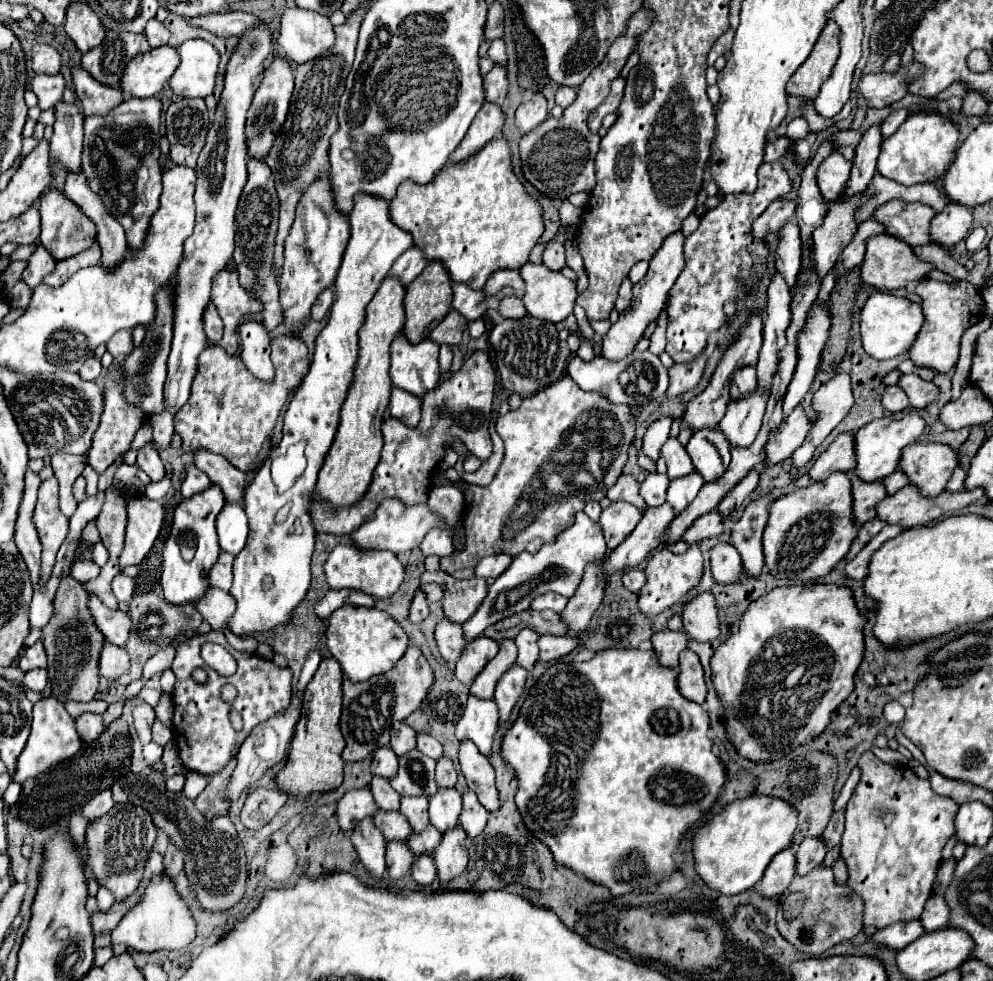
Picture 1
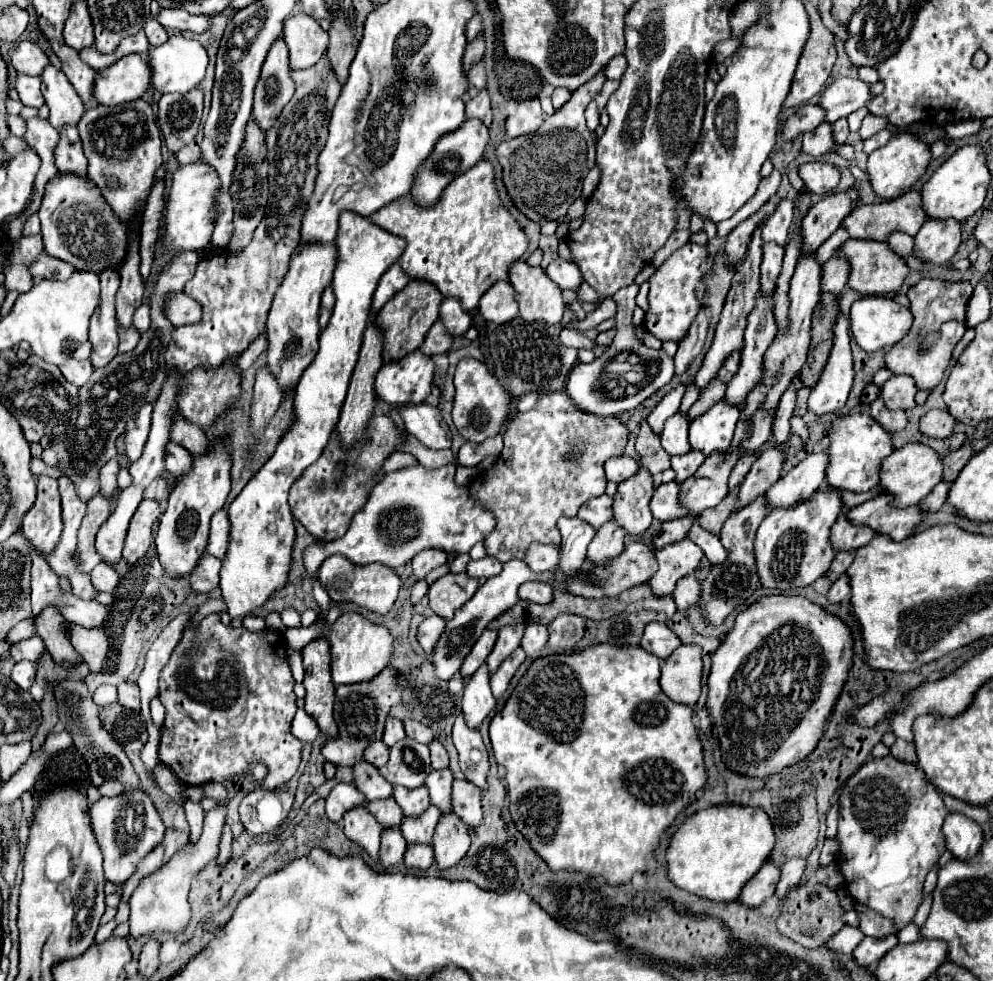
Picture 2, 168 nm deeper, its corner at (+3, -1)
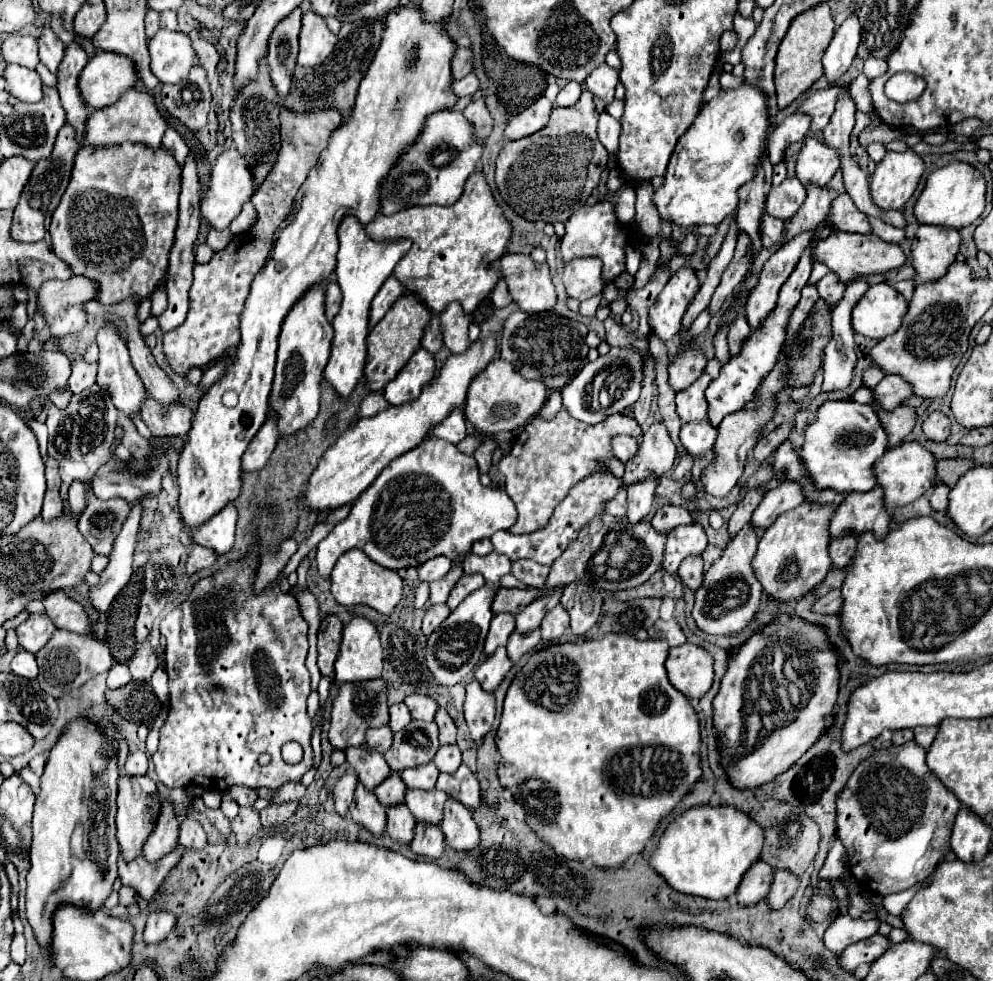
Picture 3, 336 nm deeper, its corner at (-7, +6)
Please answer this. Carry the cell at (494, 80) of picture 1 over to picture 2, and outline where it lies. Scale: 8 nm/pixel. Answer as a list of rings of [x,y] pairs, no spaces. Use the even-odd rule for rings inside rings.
[[[485,88],[479,90],[479,94],[467,102],[465,112],[467,112],[467,118],[479,118],[479,120],[483,120],[487,126],[491,126],[493,112],[491,112],[491,98],[489,98],[489,92],[487,92]]]

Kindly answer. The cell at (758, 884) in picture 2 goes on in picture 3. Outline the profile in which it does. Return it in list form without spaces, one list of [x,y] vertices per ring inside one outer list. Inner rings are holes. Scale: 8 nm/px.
[[[757,861],[749,867],[749,871],[743,875],[743,881],[739,883],[739,889],[735,893],[735,899],[739,905],[755,905],[765,899],[767,887],[771,887],[775,871],[767,867],[767,863]]]

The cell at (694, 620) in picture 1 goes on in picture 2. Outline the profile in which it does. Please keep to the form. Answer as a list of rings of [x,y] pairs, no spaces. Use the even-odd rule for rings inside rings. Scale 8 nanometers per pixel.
[[[691,574],[689,578],[681,578],[681,582],[677,582],[677,588],[673,592],[673,600],[679,612],[687,612],[689,608],[697,606],[699,596],[701,596],[701,584],[695,574]]]

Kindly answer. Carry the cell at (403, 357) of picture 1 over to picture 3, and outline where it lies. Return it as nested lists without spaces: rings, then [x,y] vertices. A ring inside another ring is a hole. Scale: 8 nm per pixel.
[[[417,349],[407,361],[407,365],[399,371],[399,375],[385,387],[383,397],[387,399],[389,405],[411,403],[421,395],[423,385],[429,383],[433,375],[435,375],[433,355],[425,349]]]

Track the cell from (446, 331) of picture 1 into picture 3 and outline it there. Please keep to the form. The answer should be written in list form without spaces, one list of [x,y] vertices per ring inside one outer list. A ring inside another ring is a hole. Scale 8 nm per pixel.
[[[433,315],[423,337],[421,337],[421,347],[427,349],[429,353],[437,353],[441,347],[443,347],[443,339],[439,335],[439,317]]]

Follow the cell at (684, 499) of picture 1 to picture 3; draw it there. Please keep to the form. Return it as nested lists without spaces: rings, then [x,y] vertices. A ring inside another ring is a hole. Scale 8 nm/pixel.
[[[703,419],[697,423],[685,423],[681,427],[679,439],[691,455],[701,457],[705,451],[709,451],[713,447],[713,443],[717,439],[717,427],[713,427],[709,419]]]

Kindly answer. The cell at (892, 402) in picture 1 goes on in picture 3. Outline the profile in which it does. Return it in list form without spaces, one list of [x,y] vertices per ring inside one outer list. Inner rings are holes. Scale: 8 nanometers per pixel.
[[[897,407],[895,411],[877,409],[877,415],[881,421],[881,427],[885,429],[889,437],[889,447],[899,445],[911,433],[915,419],[917,419],[913,407]]]

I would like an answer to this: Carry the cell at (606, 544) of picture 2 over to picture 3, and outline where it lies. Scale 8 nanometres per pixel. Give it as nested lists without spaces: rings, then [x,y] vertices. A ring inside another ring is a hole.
[[[649,475],[641,481],[635,481],[633,485],[627,485],[627,519],[629,523],[639,523],[651,509],[653,497],[655,497],[657,477]]]

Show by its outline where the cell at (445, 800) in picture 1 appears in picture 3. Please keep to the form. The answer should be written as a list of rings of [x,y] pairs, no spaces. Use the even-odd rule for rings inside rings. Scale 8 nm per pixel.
[[[441,745],[433,757],[433,763],[439,767],[443,773],[455,771],[455,767],[461,765],[461,751],[457,745]]]

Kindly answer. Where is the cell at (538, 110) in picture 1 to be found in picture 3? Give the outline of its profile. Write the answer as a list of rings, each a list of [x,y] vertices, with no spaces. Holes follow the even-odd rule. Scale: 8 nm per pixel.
[[[547,97],[537,99],[531,107],[527,107],[525,111],[521,111],[519,115],[515,115],[511,119],[511,123],[505,129],[507,139],[511,139],[511,141],[523,139],[523,137],[529,137],[529,135],[537,133],[539,129],[543,129],[549,123],[551,109],[553,109],[553,105]]]

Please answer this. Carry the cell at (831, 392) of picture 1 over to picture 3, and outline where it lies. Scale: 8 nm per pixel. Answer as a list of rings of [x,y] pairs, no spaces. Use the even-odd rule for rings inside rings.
[[[857,279],[851,281],[843,293],[843,299],[839,305],[833,307],[831,311],[831,341],[825,345],[823,349],[823,373],[825,373],[825,381],[823,381],[823,391],[833,391],[833,389],[845,389],[851,383],[851,373],[853,367],[857,363],[857,353],[855,353],[855,331],[851,327],[851,311],[855,307],[855,303],[859,301],[859,297],[863,297],[863,293],[869,289],[869,283],[865,279]]]

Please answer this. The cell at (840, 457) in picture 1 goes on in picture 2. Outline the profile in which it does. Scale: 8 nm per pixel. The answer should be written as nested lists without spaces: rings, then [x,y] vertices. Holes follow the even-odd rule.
[[[819,450],[809,454],[803,462],[799,462],[791,472],[779,478],[779,482],[769,488],[767,498],[769,506],[789,508],[803,500],[807,500],[815,490],[825,486],[825,472],[829,466],[827,450]]]

